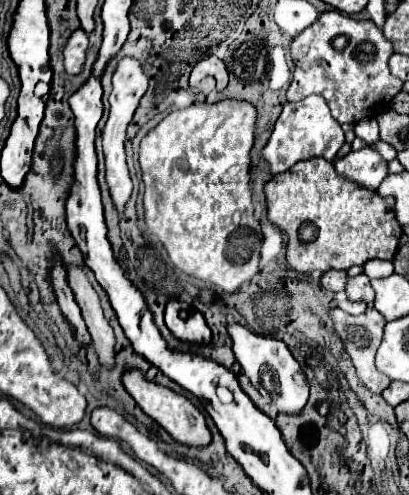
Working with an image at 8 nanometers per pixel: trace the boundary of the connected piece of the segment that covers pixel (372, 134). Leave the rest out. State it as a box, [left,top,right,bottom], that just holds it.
[354,117,380,145]

